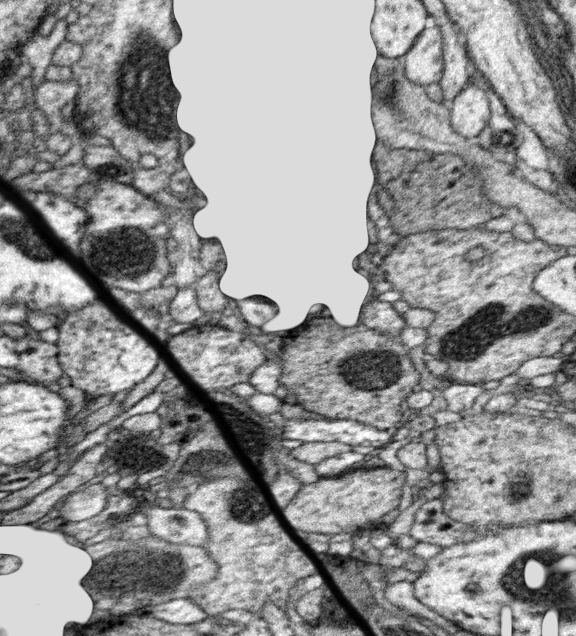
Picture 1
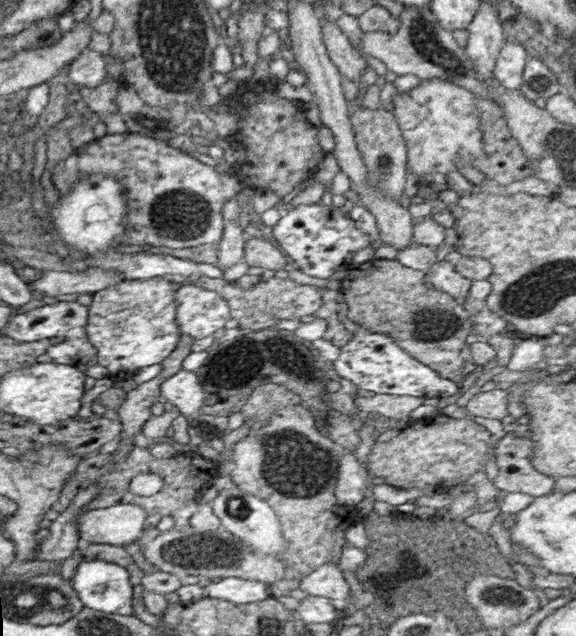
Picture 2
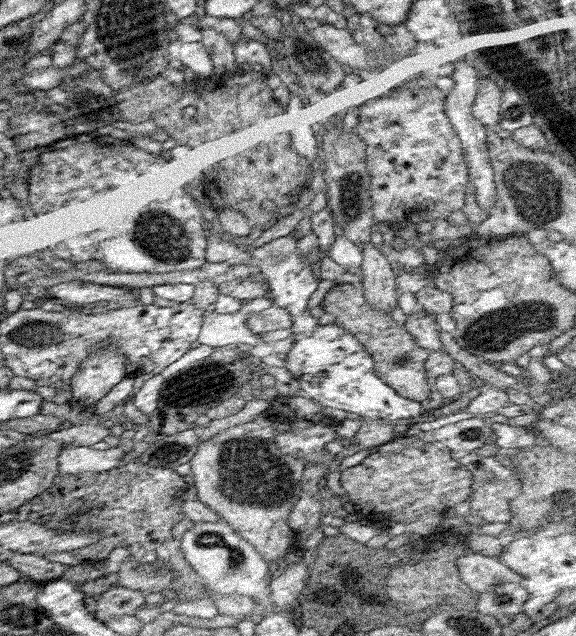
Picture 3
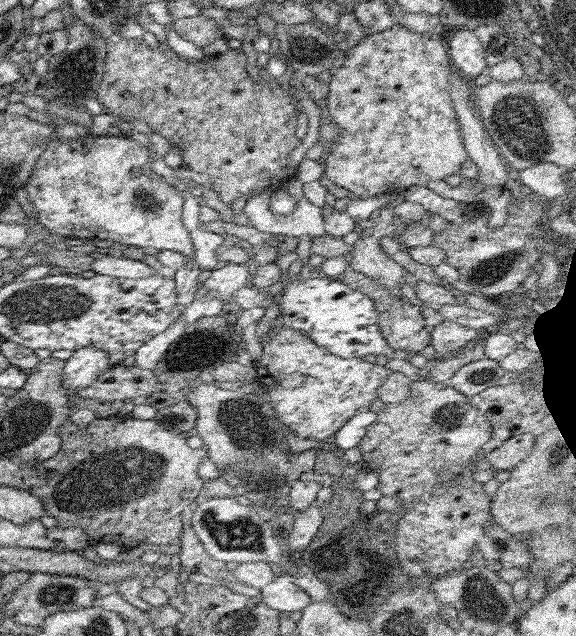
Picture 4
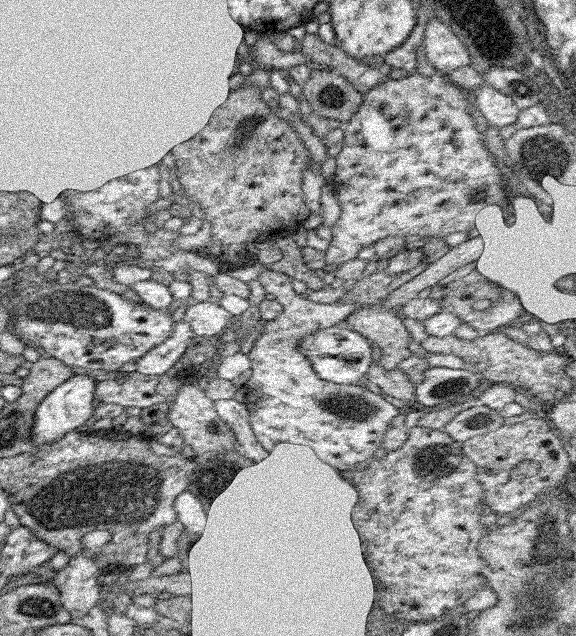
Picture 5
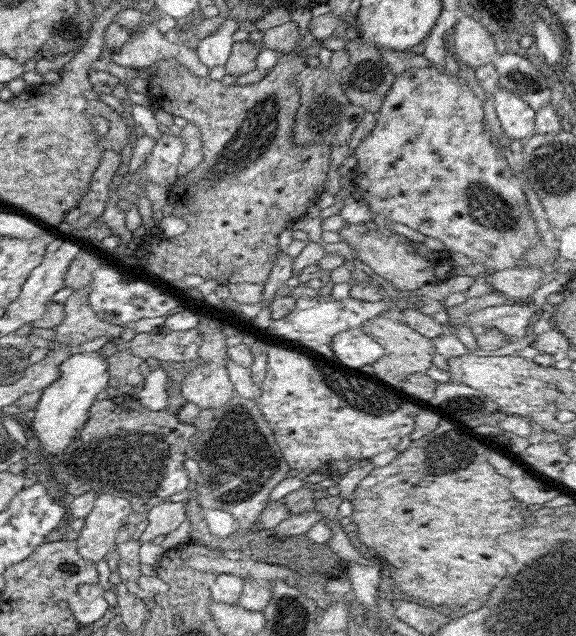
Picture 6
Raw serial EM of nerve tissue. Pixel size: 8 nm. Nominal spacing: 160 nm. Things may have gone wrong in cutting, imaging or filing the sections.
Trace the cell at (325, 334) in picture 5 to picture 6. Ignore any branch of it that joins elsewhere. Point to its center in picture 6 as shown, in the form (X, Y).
(353, 350)

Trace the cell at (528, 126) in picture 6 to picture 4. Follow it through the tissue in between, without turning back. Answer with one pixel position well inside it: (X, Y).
(467, 54)

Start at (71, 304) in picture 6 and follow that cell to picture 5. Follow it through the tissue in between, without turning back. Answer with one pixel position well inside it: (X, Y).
(13, 436)

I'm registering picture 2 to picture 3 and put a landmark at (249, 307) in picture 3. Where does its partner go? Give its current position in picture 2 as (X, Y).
(278, 286)

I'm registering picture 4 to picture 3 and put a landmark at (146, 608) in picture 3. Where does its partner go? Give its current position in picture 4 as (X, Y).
(158, 574)

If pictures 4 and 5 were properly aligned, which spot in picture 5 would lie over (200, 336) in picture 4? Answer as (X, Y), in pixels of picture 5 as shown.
(197, 355)

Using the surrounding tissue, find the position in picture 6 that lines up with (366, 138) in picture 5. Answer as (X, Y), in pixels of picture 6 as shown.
(387, 121)

